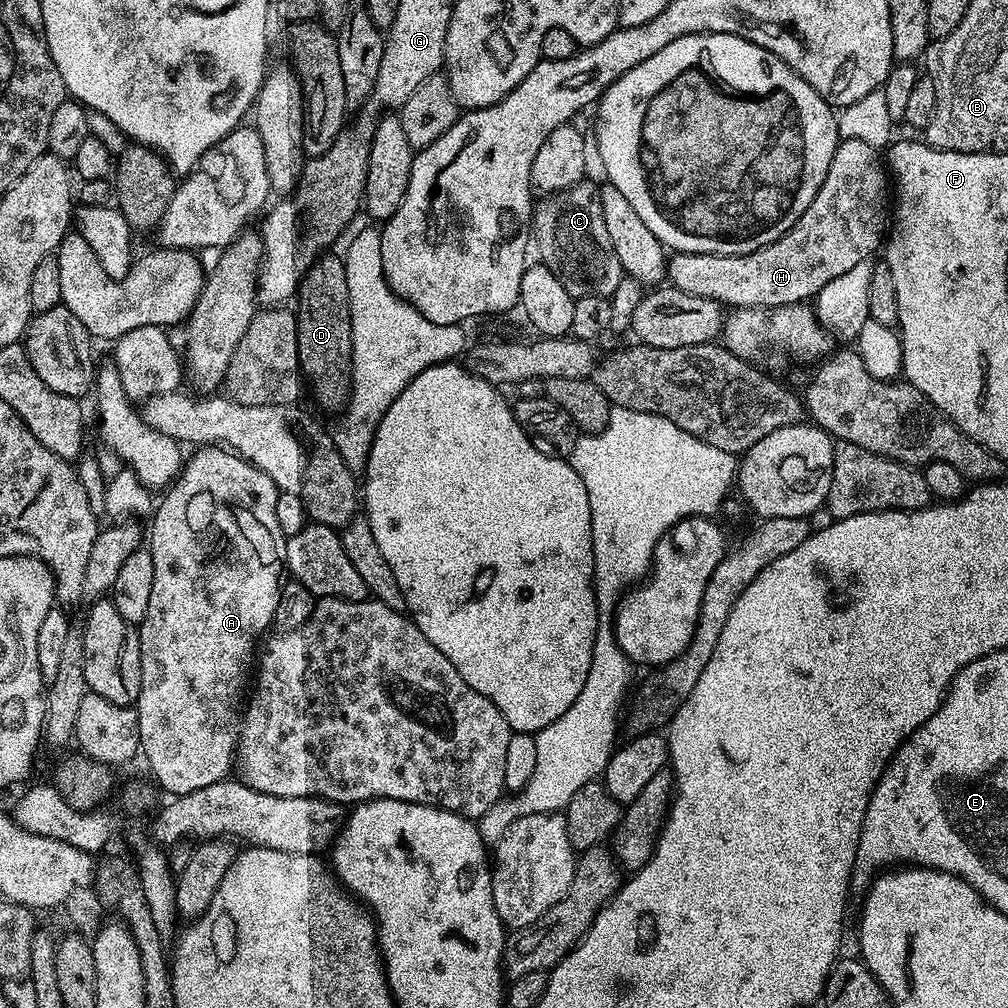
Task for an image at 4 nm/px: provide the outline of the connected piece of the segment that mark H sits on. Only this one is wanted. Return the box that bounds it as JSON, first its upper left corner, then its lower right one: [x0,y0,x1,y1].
[666,138,890,309]

